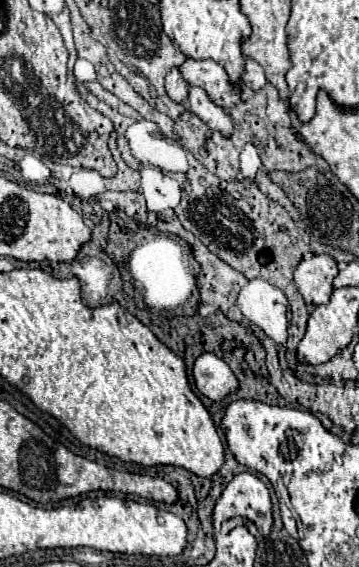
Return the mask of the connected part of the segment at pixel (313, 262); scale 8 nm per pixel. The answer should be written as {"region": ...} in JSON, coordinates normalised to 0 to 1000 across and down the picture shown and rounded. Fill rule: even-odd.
{"region":[[[875,448],[847,455],[819,476],[819,501],[852,536],[908,536],[925,519],[925,494],[942,483],[936,459],[919,448]]]}

